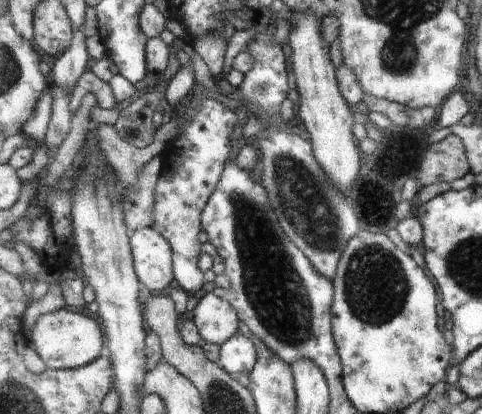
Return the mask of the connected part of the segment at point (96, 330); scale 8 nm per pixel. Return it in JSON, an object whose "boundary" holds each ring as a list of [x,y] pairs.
{"boundary":[[[68,308],[43,315],[34,326],[34,344],[49,369],[78,369],[100,360],[105,349],[102,324],[92,316],[72,312]]]}

